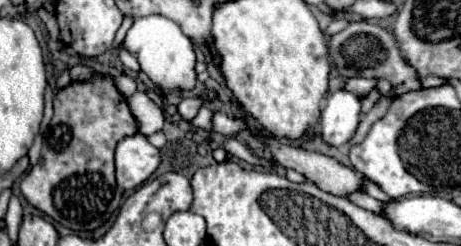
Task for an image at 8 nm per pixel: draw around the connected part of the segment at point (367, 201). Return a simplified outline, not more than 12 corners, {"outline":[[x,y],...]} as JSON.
{"outline":[[363,179],[367,191],[351,193],[355,205],[381,213],[395,201]]}

